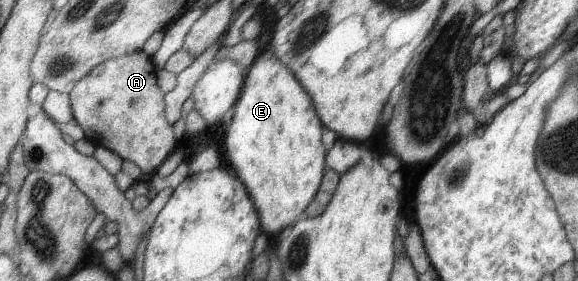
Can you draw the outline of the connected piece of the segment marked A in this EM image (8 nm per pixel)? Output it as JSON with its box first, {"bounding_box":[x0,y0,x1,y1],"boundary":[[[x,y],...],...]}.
{"bounding_box":[70,49,179,174],"boundary":[[[144,49],[141,51],[134,51],[132,54],[110,59],[108,62],[102,63],[100,66],[96,67],[92,73],[86,75],[86,78],[83,78],[77,84],[77,87],[70,94],[72,97],[72,104],[76,120],[85,131],[87,136],[86,139],[95,143],[95,145],[98,147],[104,147],[108,150],[112,150],[112,152],[115,152],[124,160],[130,160],[130,162],[134,163],[134,165],[137,165],[140,168],[142,174],[156,173],[157,168],[161,166],[161,164],[165,162],[167,158],[169,158],[170,153],[173,153],[175,147],[179,144],[173,135],[173,127],[170,126],[165,119],[165,102],[163,101],[165,94],[157,85],[157,71],[158,70],[154,66],[153,60],[145,53]]]}

